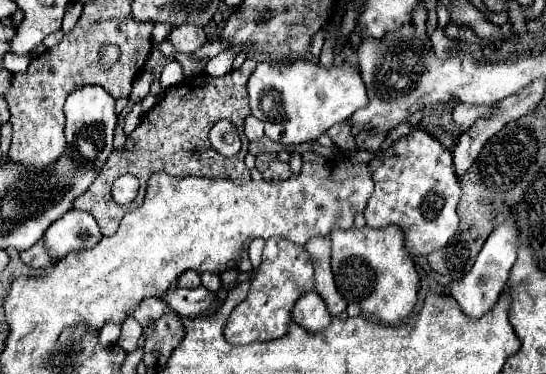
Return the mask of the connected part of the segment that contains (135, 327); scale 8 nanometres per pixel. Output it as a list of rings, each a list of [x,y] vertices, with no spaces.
[[[127,317],[127,319],[121,323],[121,337],[119,337],[117,343],[119,343],[127,353],[131,353],[131,351],[137,349],[137,343],[139,343],[141,333],[143,333],[141,323],[139,323],[137,319],[133,319],[133,317]]]

